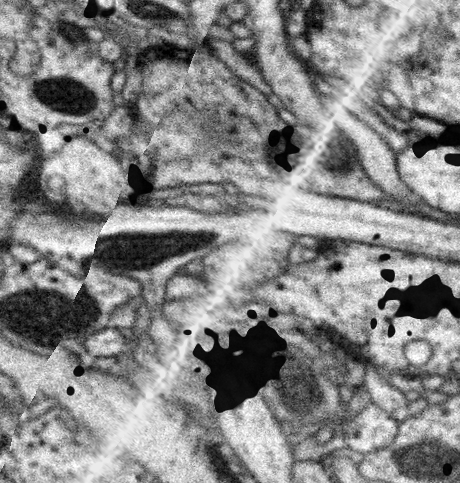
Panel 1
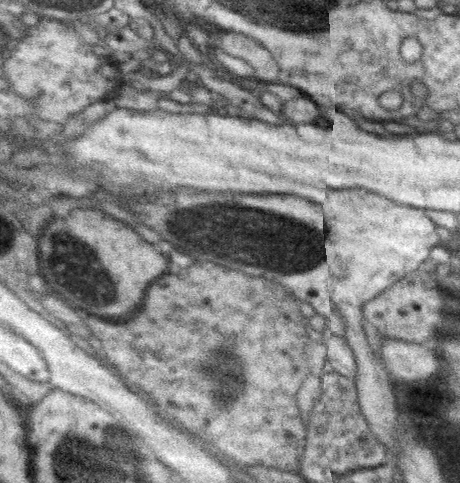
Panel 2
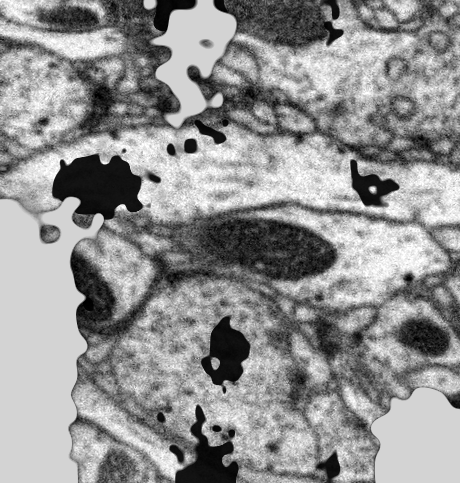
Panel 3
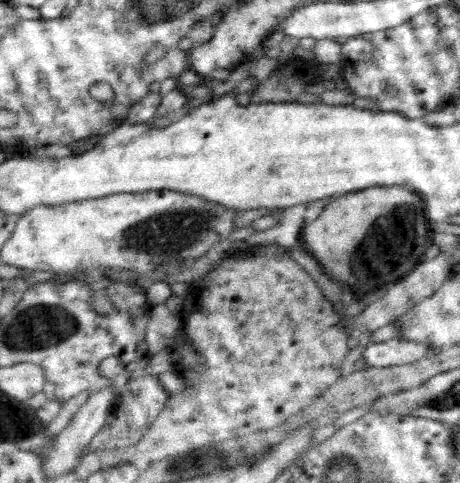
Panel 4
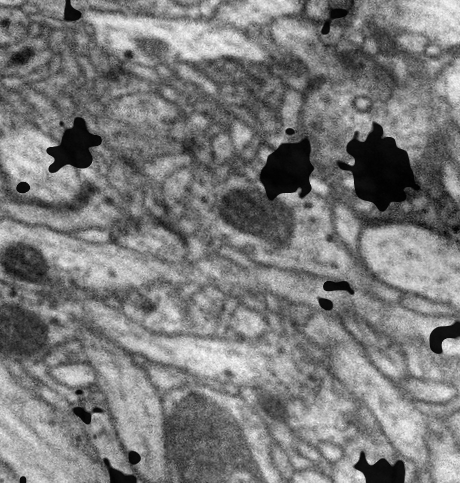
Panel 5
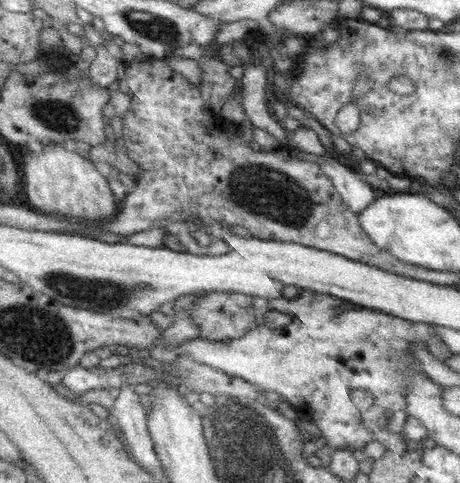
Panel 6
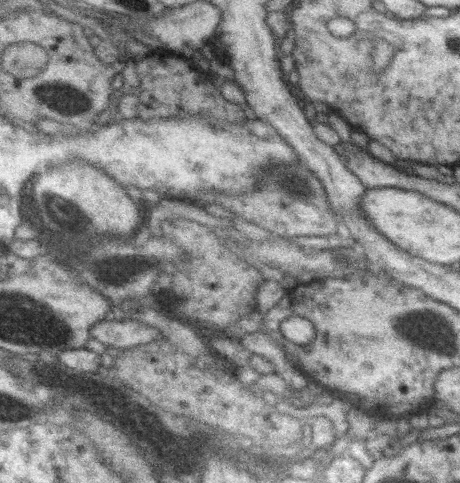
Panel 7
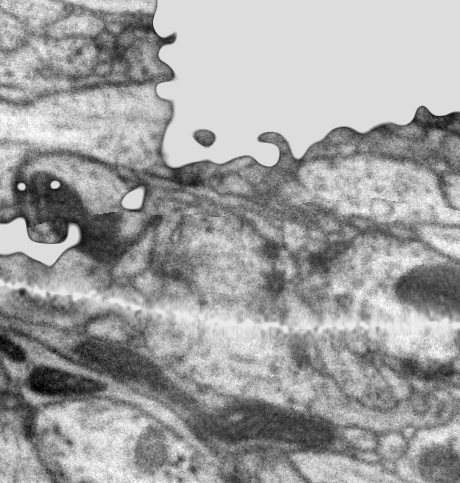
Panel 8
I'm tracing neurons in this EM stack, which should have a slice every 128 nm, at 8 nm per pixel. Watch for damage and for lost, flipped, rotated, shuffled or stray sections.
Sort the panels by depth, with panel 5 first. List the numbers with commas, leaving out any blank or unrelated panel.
5, 6, 1, 7, 8, 4, 3, 2

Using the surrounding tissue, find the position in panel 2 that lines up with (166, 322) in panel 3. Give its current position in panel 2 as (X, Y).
(166, 307)

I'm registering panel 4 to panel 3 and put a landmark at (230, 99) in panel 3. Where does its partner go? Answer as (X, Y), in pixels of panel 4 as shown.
(215, 79)

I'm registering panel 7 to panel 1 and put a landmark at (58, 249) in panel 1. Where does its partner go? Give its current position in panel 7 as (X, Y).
(51, 250)

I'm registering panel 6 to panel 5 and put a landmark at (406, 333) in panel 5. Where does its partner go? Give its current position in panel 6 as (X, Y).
(423, 309)

